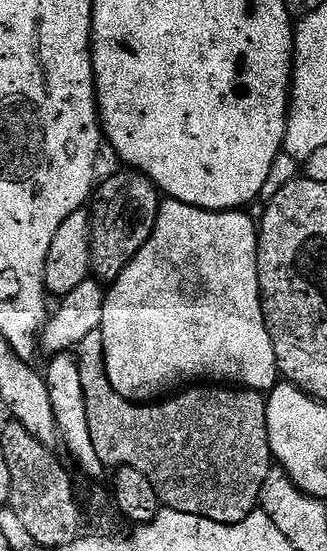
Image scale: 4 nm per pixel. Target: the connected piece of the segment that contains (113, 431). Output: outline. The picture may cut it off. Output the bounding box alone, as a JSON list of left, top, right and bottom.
[75,331,275,523]

